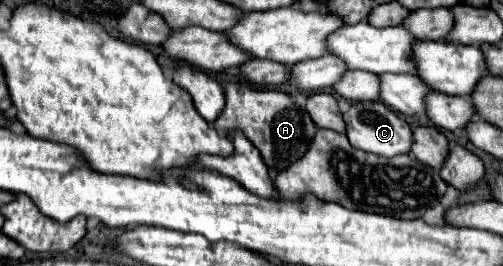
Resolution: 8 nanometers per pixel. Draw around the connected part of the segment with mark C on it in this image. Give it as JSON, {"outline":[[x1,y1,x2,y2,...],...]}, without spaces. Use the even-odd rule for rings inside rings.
{"outline":[[382,102,352,104,350,110,344,114,344,122,346,122,346,136,354,148,360,148,364,152,372,152,378,156,386,156,386,158,406,154,410,150,410,144,412,144,410,126]]}

